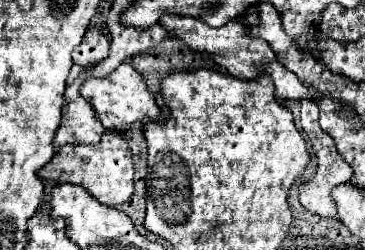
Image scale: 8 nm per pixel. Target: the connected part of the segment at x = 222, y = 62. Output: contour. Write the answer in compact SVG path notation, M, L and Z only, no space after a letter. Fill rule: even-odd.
M165 16L159 22L175 38L185 42L193 52L209 54L217 66L225 68L235 78L253 80L265 70L275 84L275 96L281 100L285 100L285 98L315 98L317 96L317 92L313 88L307 88L303 82L297 80L297 76L293 72L289 72L283 64L277 62L277 58L273 56L273 50L269 50L269 44L265 44L265 40L247 36L245 26L235 20L221 28L209 28L207 24L201 24L201 20L187 20L187 16Z

